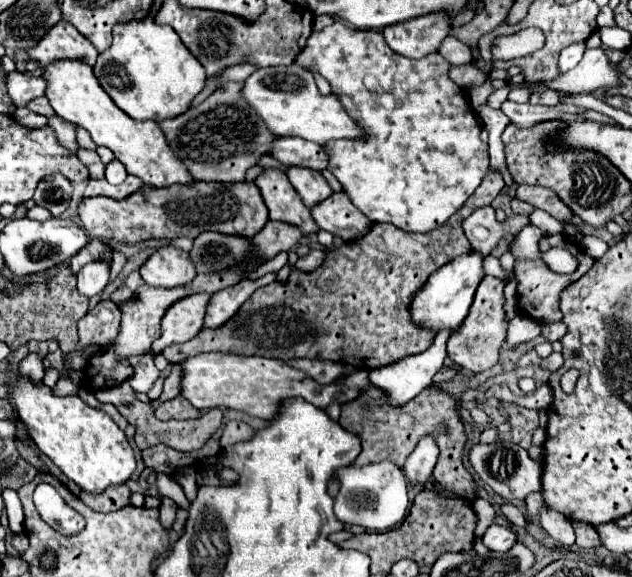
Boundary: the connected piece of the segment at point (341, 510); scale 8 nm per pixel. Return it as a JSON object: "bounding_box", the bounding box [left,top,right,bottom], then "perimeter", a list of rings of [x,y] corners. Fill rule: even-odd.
{"bounding_box":[333,460,409,532],"perimeter":[[[389,460],[367,464],[367,466],[347,466],[337,468],[333,478],[339,480],[339,492],[335,500],[335,516],[343,524],[357,524],[369,532],[387,532],[395,524],[403,522],[409,506],[407,484],[401,468]]]}

